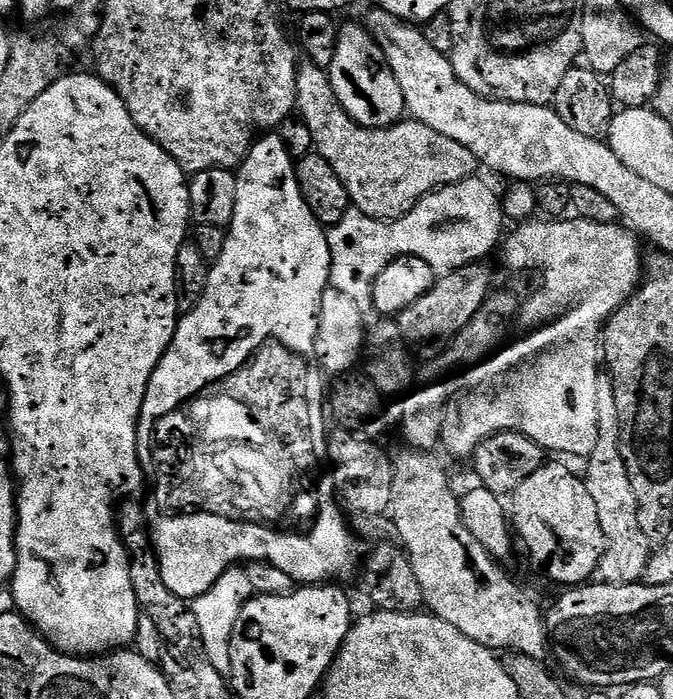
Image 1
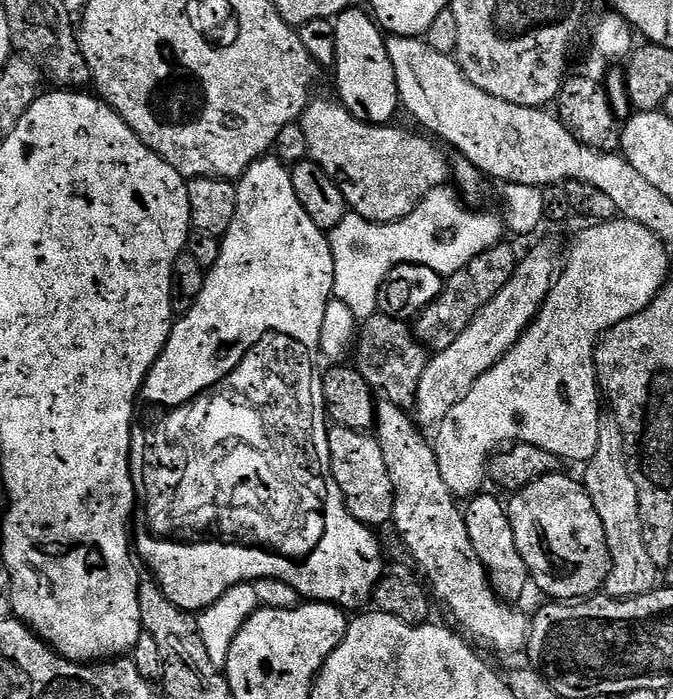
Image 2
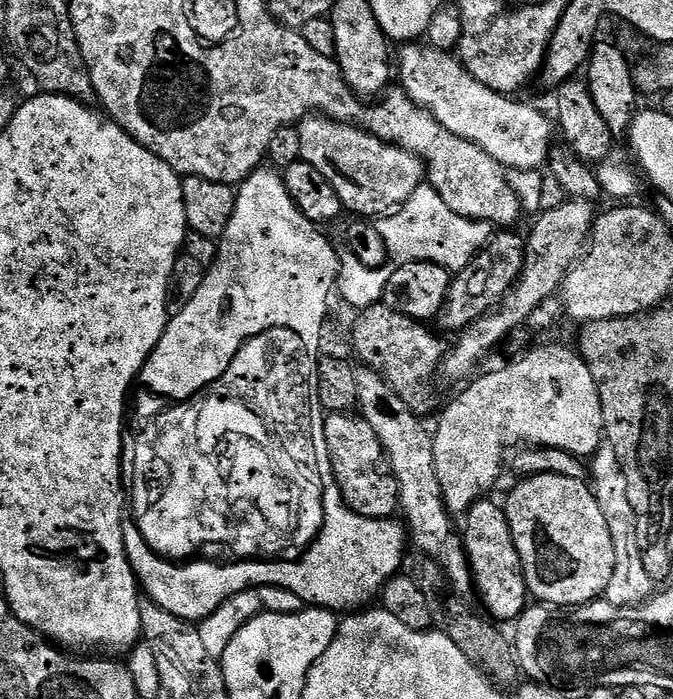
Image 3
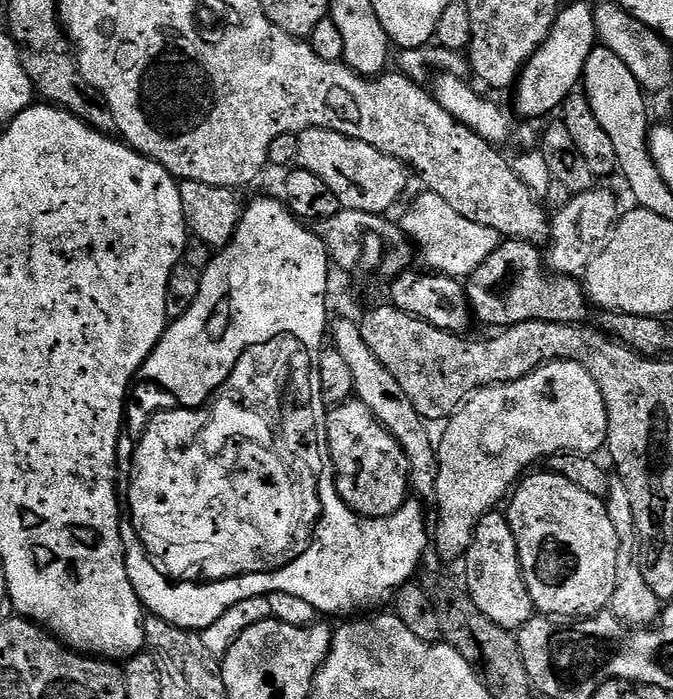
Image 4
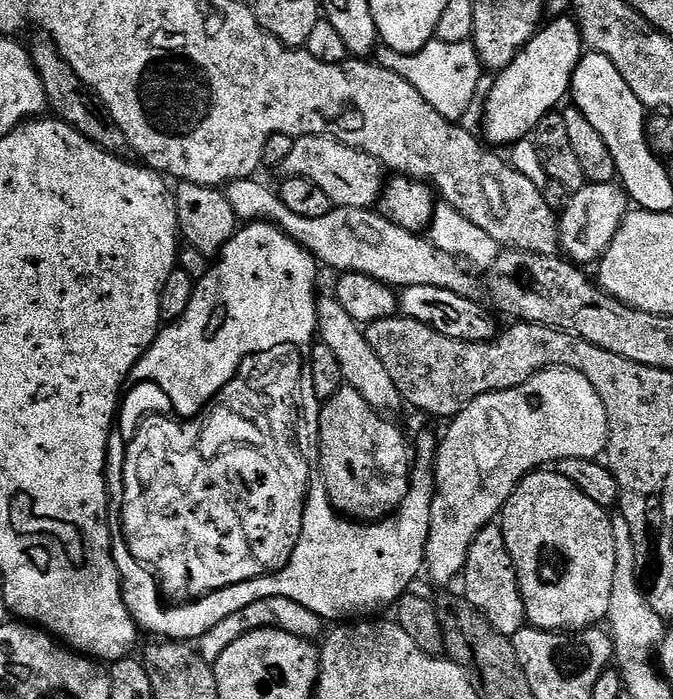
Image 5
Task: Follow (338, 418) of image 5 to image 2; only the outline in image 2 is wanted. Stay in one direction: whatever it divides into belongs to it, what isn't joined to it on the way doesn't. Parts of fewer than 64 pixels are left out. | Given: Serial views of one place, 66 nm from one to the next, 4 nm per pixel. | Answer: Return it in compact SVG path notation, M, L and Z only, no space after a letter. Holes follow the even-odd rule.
M332 426L328 429L327 463L330 465L330 479L338 482L344 495L344 504L362 523L369 526L379 526L392 519L392 495L394 486L390 482L390 470L386 470L386 458L382 458L380 443L375 435L354 428Z

